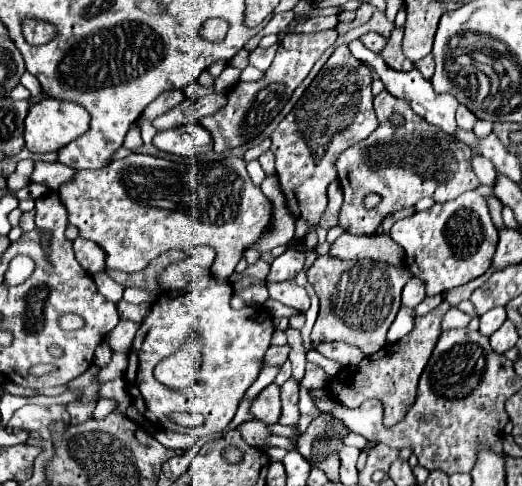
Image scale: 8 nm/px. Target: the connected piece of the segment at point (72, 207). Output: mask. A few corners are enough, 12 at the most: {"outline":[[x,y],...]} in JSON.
{"outline":[[129,155],[59,187],[69,223],[143,271],[211,245],[229,279],[271,229],[243,157]]}

